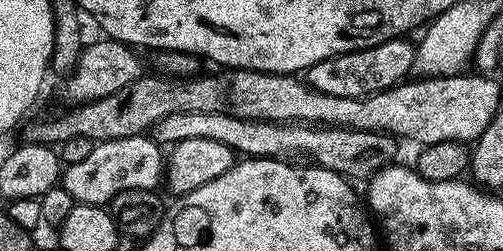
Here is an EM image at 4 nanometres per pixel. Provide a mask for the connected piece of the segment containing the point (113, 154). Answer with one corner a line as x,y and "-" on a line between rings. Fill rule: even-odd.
148,134
96,142
90,154
82,162
74,162
63,169
62,187
76,199
77,204
98,204
101,206
111,205
112,199
118,194
122,194
122,190
159,189
166,176
166,156
163,151
161,153
160,151
162,151
161,145

